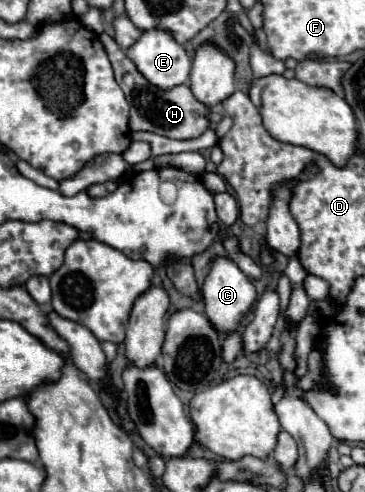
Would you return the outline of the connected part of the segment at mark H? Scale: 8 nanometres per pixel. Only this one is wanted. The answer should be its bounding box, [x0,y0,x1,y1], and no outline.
[100,33,208,139]

